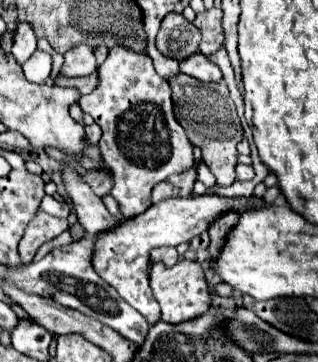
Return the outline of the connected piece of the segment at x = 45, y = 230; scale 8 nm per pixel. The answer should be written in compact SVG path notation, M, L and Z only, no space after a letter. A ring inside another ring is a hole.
M38 209L34 219L28 223L28 227L24 231L24 237L20 241L20 247L18 247L22 263L32 261L42 243L52 241L54 237L58 237L66 229L68 229L68 221L66 219L52 217L52 215L44 213L42 209Z

